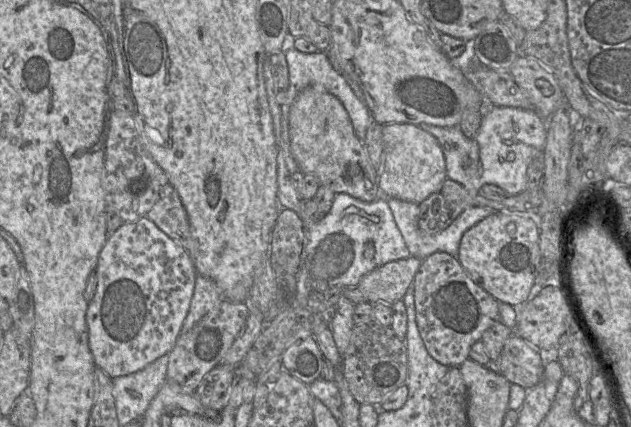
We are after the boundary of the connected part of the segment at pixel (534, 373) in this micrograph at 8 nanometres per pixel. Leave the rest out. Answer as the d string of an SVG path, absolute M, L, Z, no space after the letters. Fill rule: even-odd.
M512 334L507 339L494 364L511 384L517 384L526 390L538 384L544 374L539 350L517 334Z

